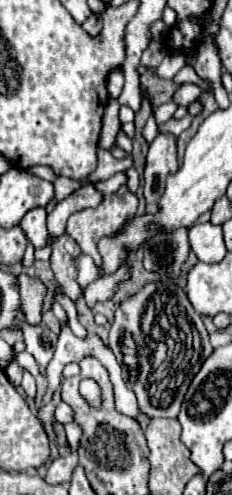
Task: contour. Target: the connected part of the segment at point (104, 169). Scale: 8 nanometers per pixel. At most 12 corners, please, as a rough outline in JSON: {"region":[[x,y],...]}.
{"region":[[98,149],[98,169],[86,183],[96,183],[132,165],[130,157],[118,161],[110,151]]}

